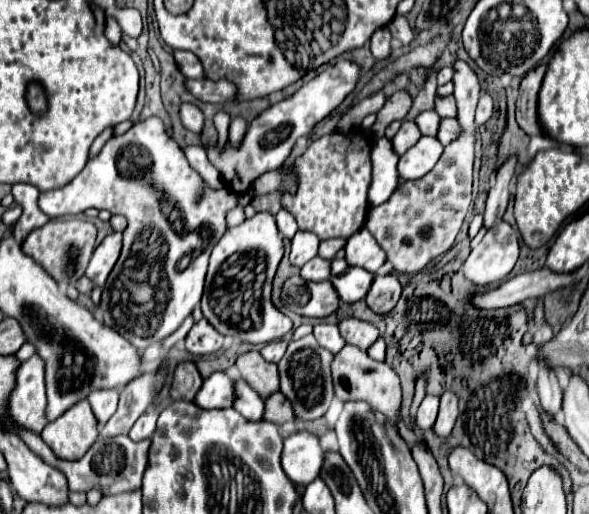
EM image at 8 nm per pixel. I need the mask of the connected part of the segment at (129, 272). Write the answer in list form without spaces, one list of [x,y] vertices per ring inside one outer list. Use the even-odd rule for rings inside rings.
[[[159,117],[137,121],[127,133],[111,137],[103,145],[99,155],[89,159],[85,169],[71,183],[39,195],[39,207],[51,219],[77,215],[89,207],[107,209],[109,213],[123,215],[127,219],[129,225],[123,237],[123,251],[111,279],[105,283],[99,307],[103,309],[105,325],[115,329],[121,337],[125,337],[141,351],[151,343],[169,337],[185,321],[185,317],[191,315],[195,303],[201,301],[211,249],[227,229],[227,209],[233,209],[235,205],[237,197],[231,189],[213,191],[205,185],[201,175],[191,169],[183,149],[165,131],[165,125]],[[201,189],[205,189],[207,193],[201,201],[197,201],[195,191]]]

